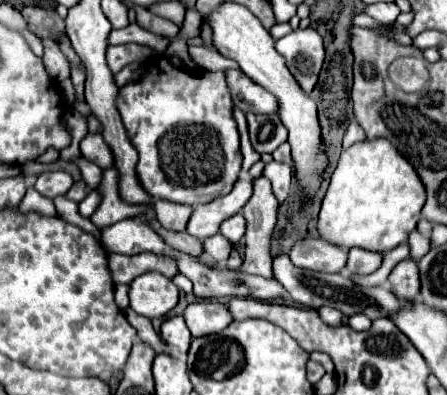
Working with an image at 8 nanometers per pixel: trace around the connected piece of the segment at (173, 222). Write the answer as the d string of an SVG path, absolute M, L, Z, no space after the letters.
M157 200L153 204L153 210L155 210L155 216L163 228L183 232L193 208L185 206L185 204L173 204L169 200Z

